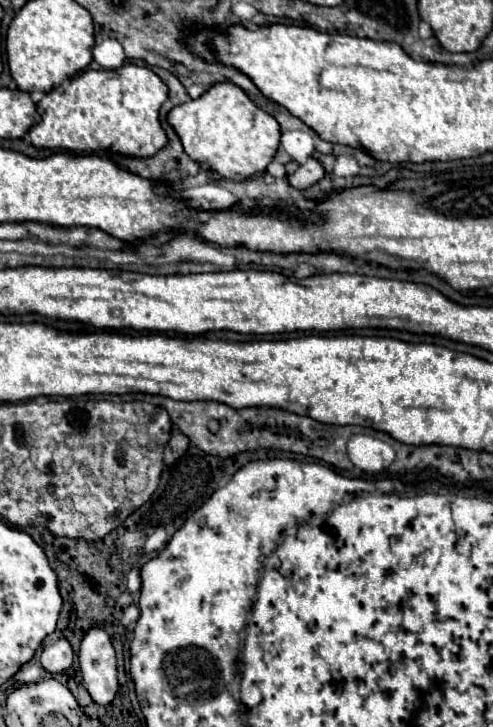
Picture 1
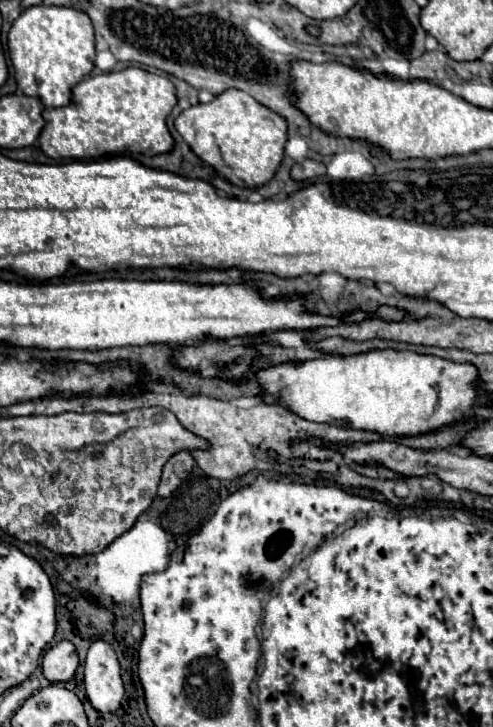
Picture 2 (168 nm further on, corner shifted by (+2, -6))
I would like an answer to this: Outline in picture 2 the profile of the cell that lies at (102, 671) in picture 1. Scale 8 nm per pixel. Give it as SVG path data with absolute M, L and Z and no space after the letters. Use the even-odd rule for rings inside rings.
M95 641L85 659L85 689L91 705L101 711L117 711L121 707L125 687L115 651L105 641Z

